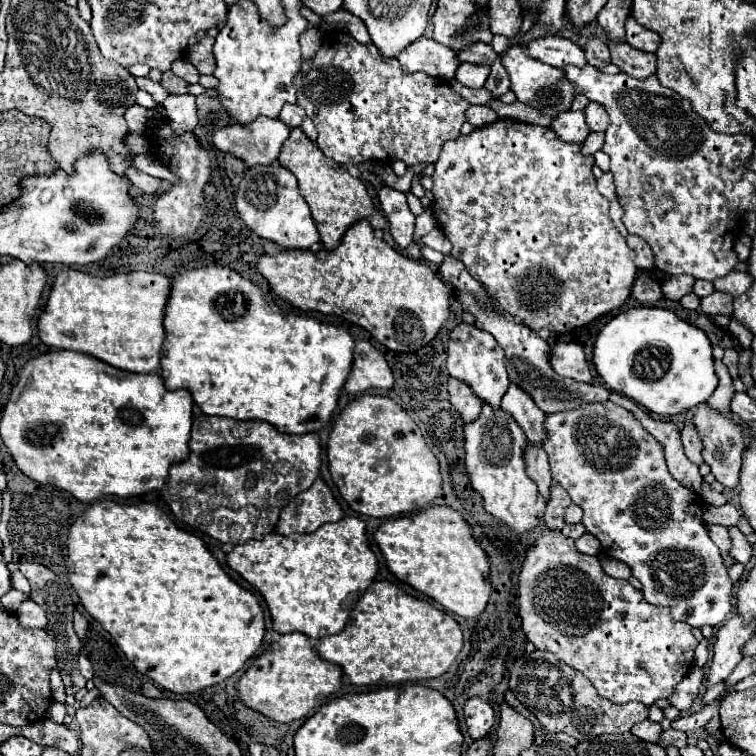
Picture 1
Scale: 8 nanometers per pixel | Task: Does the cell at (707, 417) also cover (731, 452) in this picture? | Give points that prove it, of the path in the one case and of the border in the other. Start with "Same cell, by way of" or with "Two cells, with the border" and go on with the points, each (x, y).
Same cell, by way of (725, 445), (728, 456)

